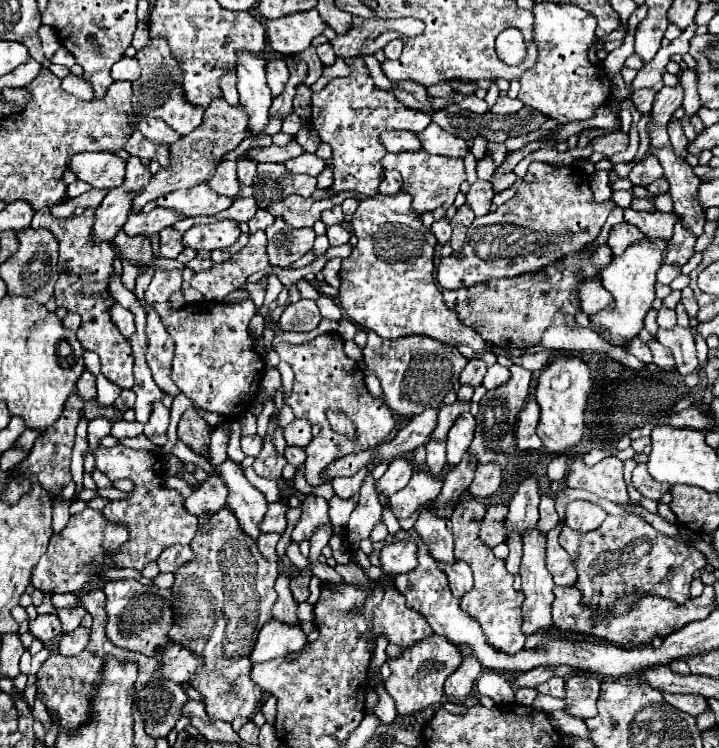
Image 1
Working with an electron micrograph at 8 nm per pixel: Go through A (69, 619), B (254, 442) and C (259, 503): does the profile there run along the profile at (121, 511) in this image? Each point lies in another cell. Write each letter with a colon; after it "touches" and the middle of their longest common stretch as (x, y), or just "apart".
A: apart
B: apart
C: apart

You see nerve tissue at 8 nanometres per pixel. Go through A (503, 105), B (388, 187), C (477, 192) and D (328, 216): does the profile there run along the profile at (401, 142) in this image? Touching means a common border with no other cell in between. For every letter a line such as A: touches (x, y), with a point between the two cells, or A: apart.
A: apart
B: apart
C: apart
D: apart

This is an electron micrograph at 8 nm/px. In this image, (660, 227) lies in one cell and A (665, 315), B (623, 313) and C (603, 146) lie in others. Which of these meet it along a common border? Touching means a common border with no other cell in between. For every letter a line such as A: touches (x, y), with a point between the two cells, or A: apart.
A: apart
B: touches (657, 237)
C: apart

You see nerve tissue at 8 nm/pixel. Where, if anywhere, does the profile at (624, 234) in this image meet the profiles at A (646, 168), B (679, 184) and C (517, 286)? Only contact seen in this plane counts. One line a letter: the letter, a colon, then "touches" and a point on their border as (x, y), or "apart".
A: apart
B: apart
C: touches (611, 249)

